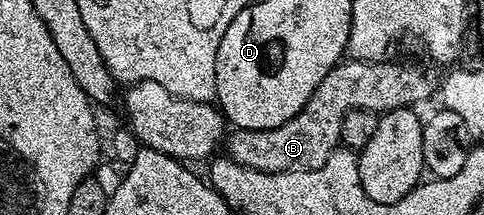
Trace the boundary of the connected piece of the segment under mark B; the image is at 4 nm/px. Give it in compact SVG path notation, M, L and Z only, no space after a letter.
M391 59L381 61L343 60L335 69L328 71L324 79L312 91L308 103L288 123L271 129L235 128L225 138L224 153L238 165L252 171L287 173L288 171L312 171L328 163L328 155L339 148L341 124L353 109L366 109L381 115L393 109L418 107L436 89L436 81L414 65L397 65Z

